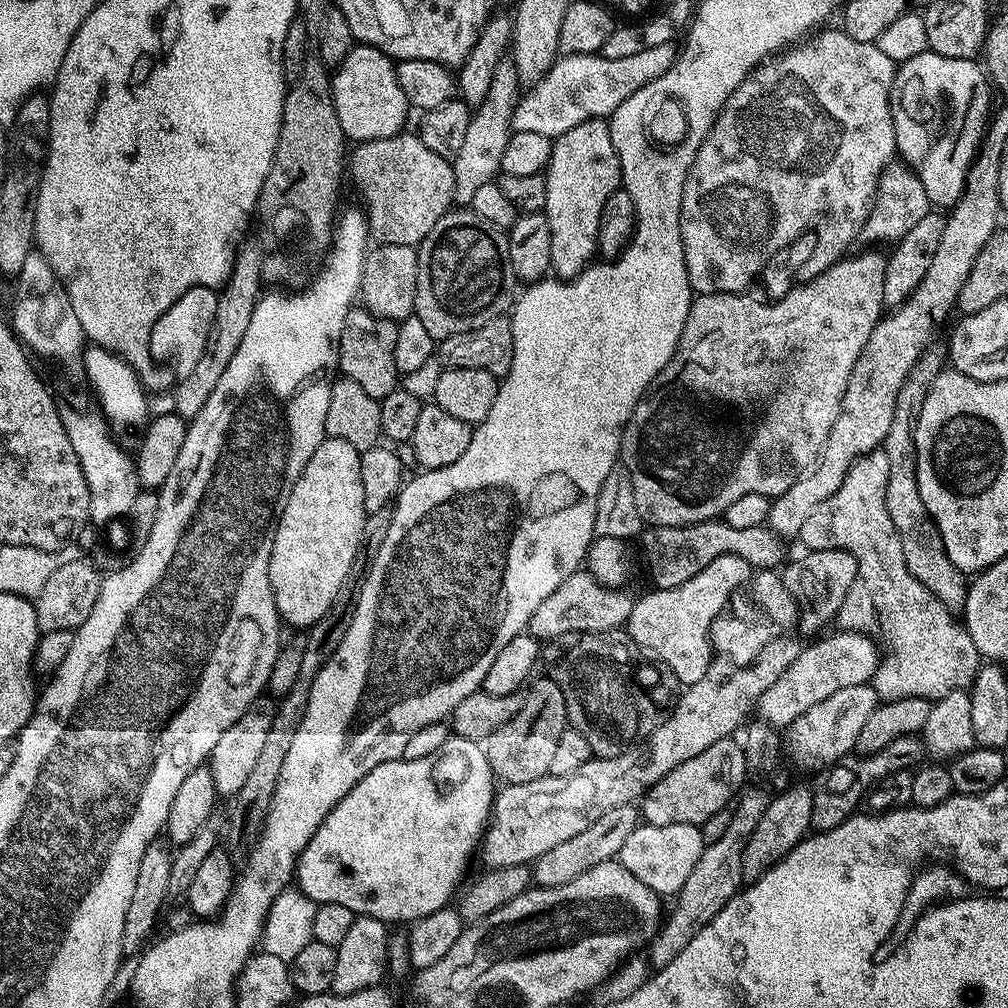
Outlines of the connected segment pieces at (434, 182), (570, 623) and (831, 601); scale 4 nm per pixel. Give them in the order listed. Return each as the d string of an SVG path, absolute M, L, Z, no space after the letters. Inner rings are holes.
M405 130L399 136L391 136L385 140L366 140L351 149L350 164L352 160L352 184L364 203L362 215L366 221L369 237L377 245L381 244L410 244L419 246L434 230L435 223L449 211L452 200L454 174L449 160L434 154L430 146L426 146L419 135L410 134Z
M577 570L560 583L558 590L554 590L554 594L550 594L550 598L546 598L546 602L542 602L538 610L534 610L526 629L527 635L541 642L551 642L571 632L623 629L634 603L633 597L625 594L625 591L616 591L597 583L586 570Z
M840 548L817 552L808 550L803 554L805 556L798 557L793 564L784 564L782 575L786 590L798 605L798 628L800 626L801 632L799 635L815 637L825 631L823 628L828 623L831 625L835 621L850 586L856 581L856 559Z

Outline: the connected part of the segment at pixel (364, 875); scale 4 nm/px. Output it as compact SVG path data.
M458 735L449 738L446 746L442 746L442 750L430 754L430 758L418 758L417 760L401 758L382 762L382 766L374 766L374 770L370 770L370 774L366 774L366 778L362 778L348 792L345 792L342 802L338 802L338 806L334 806L334 810L330 810L330 814L326 814L326 818L322 822L322 826L318 826L314 838L306 841L304 851L301 852L300 859L296 861L294 873L295 879L297 881L300 879L299 889L315 900L317 905L341 904L346 906L346 910L361 916L378 918L383 924L389 926L395 926L395 924L404 926L418 918L426 918L426 914L434 914L434 910L449 907L461 887L460 879L463 878L464 871L468 868L468 859L471 858L475 848L477 851L490 824L490 817L494 812L494 787L492 788L492 784L494 785L494 777L486 762L483 747L475 740L463 740Z

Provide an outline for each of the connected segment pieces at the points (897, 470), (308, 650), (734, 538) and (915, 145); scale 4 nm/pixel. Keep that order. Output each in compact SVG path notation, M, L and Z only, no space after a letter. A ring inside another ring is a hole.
M936 360L930 361L925 368L914 367L896 398L894 418L882 445L882 451L890 462L890 482L886 482L886 510L890 514L890 522L894 522L898 530L898 538L902 542L902 558L906 558L910 574L914 574L914 578L918 578L918 582L922 582L922 586L926 586L926 590L936 596L945 608L960 610L968 597L969 581L965 573L960 572L954 562L950 562L946 546L942 546L942 534L938 534L938 526L926 510L926 502L922 502L919 480L916 477L914 421L924 401L924 395L928 393L928 385L941 368L942 364Z
M366 542L359 544L358 554L355 555L354 562L351 563L350 571L346 574L345 581L342 582L341 589L338 590L338 597L332 604L331 611L323 617L317 624L313 624L308 630L308 640L305 639L302 660L299 663L298 679L290 688L290 693L281 697L279 708L274 716L271 717L268 730L266 732L265 745L262 746L261 755L257 759L250 772L250 777L246 778L248 788L255 786L264 787L265 791L270 792L277 782L278 770L281 769L282 758L288 749L292 736L300 725L301 718L304 717L306 706L309 704L310 690L313 689L314 678L321 672L322 666L333 656L333 652L341 644L345 637L346 630L349 629L350 622L353 620L353 612L356 609L356 602L361 594L361 587L367 580L368 571L372 566L375 554Z
M723 519L707 520L705 523L691 524L686 527L664 527L655 529L648 544L648 560L653 585L660 589L673 589L688 582L716 558L733 556L742 558L754 570L776 570L781 567L781 545L777 537L764 526L750 530L737 530L724 523Z
M929 50L903 61L892 79L890 110L899 159L912 169L922 186L926 186L929 205L940 210L955 206L964 192L964 179L972 159L976 157L976 149L980 146L980 137L984 134L986 117L990 112L988 100L984 97L988 80L984 77L985 69L980 69L978 65L976 60L948 58Z

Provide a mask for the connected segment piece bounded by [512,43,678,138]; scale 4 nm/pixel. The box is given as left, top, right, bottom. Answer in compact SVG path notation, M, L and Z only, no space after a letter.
M675 43L671 44L659 44L658 46L650 46L646 50L638 50L638 54L630 54L630 58L606 58L603 54L593 54L590 56L565 56L561 55L557 59L556 63L552 65L552 69L549 70L547 74L544 75L543 79L539 81L535 88L531 91L533 92L524 102L517 103L512 109L512 130L513 132L537 132L543 136L549 138L555 138L566 134L566 130L574 130L574 126L578 126L582 122L587 120L599 120L601 118L611 117L614 110L618 110L618 106L622 106L622 102L626 102L626 98L630 98L630 94L634 94L638 90L642 90L642 86L646 86L650 82L654 82L662 74L666 74L672 65L676 63L678 57L678 48Z

